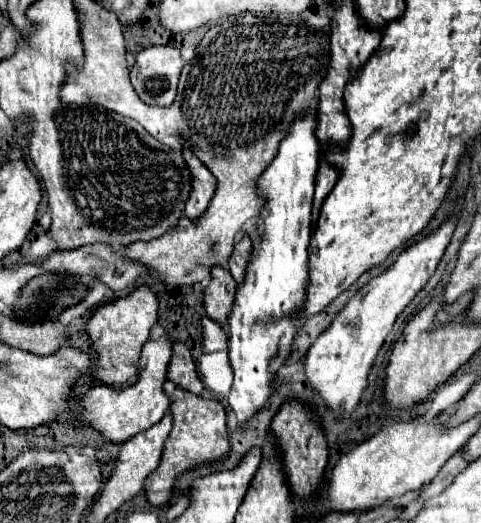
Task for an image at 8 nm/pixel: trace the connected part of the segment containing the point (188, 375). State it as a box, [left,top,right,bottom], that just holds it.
[168,343,204,395]

